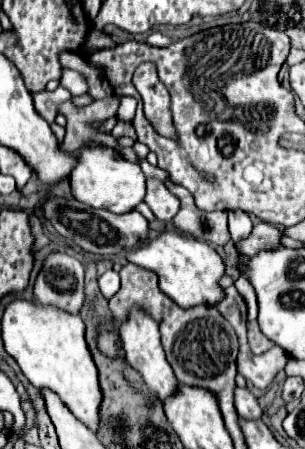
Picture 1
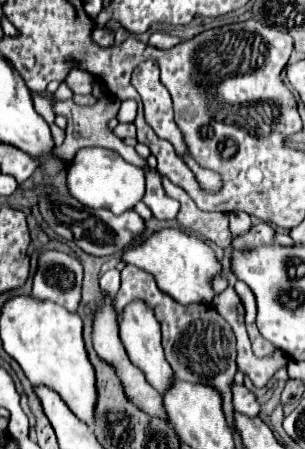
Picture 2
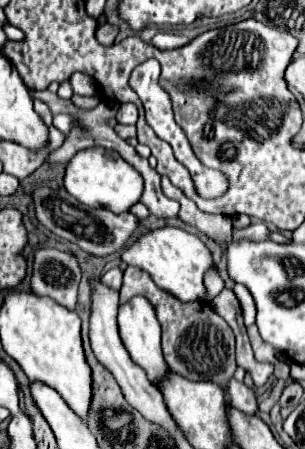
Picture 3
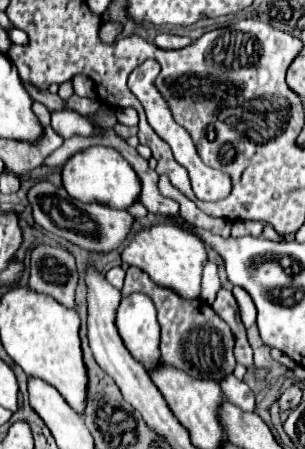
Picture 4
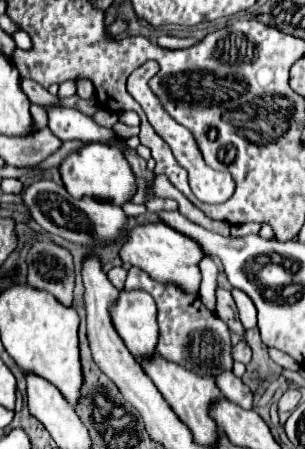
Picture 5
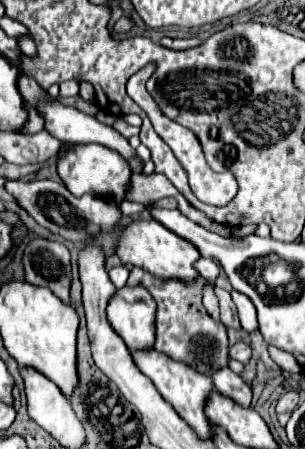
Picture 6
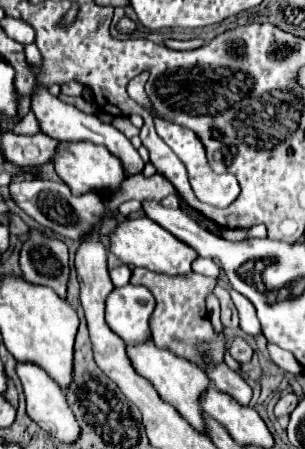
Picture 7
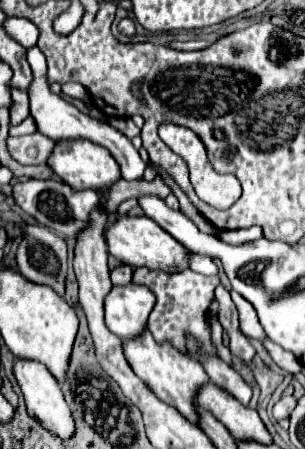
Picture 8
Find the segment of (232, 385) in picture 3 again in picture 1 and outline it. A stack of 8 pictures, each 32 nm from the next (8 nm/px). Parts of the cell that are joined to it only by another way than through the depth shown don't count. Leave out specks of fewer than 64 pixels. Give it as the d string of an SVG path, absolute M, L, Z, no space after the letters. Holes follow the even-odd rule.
M236 388L234 404L236 404L236 410L238 410L240 418L244 418L244 420L262 418L262 408L258 406L258 400L256 400L256 396L250 390Z

